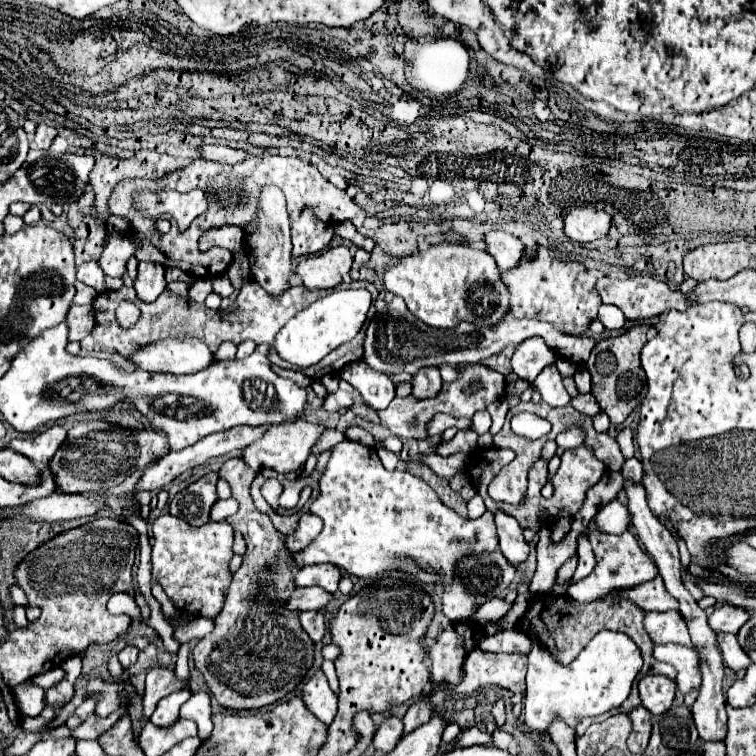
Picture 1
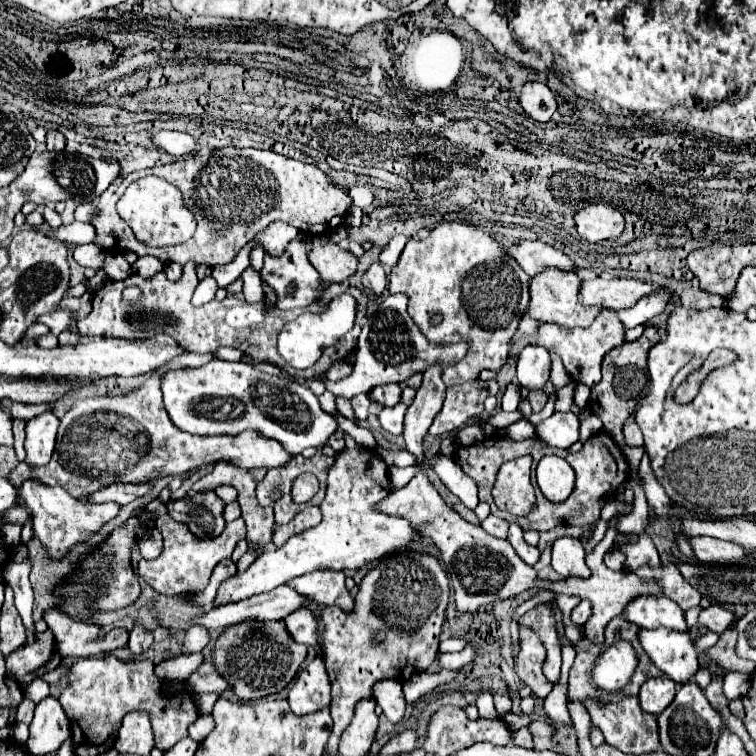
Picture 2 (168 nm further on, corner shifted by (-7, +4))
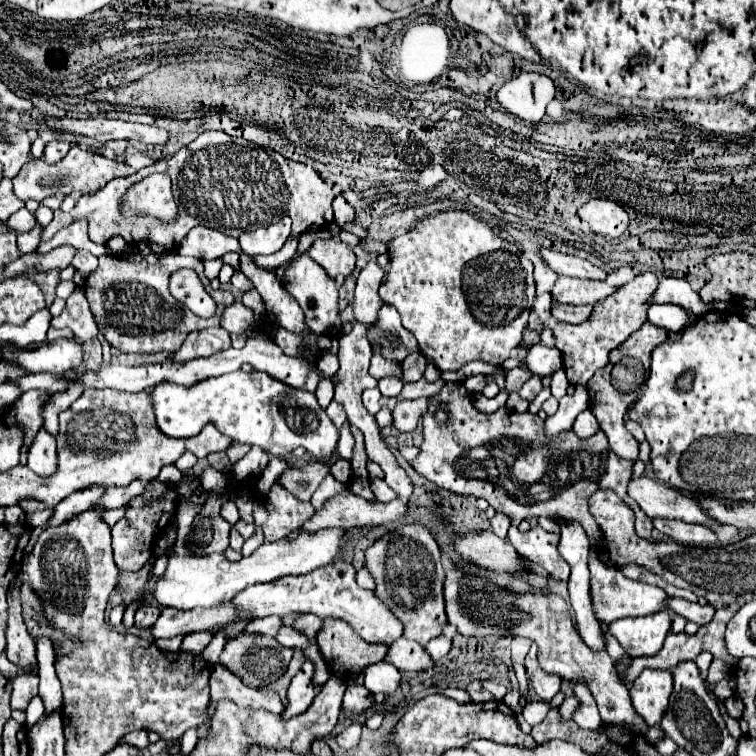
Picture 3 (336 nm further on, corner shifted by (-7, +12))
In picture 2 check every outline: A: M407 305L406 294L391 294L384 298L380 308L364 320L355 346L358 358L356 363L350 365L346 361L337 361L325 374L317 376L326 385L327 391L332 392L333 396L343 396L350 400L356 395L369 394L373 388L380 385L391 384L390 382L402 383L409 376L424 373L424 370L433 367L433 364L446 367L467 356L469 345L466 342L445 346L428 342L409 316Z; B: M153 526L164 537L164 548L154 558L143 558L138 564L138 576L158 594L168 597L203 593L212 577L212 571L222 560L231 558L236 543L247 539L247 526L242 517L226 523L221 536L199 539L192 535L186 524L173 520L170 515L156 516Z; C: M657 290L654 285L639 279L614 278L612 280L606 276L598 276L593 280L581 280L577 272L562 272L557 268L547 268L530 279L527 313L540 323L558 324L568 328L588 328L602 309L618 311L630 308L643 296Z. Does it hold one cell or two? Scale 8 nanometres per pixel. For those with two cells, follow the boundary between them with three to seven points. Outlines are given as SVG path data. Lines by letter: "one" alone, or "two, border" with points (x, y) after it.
A: two, border (353, 365), (352, 371), (342, 379), (332, 380), (324, 375)
B: one
C: two, border (581, 280), (578, 288), (579, 299), (585, 305), (599, 305), (602, 308)

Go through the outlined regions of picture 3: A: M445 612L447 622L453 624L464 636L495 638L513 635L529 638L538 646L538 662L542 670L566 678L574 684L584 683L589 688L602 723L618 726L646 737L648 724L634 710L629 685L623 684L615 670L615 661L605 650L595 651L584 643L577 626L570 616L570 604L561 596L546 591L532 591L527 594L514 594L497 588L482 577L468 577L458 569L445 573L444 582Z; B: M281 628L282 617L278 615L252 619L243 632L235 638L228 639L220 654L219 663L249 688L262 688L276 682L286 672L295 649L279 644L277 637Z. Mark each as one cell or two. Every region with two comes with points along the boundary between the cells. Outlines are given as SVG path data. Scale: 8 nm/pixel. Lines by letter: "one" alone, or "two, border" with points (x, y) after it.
A: one
B: two, border (243, 631), (259, 632), (276, 637)

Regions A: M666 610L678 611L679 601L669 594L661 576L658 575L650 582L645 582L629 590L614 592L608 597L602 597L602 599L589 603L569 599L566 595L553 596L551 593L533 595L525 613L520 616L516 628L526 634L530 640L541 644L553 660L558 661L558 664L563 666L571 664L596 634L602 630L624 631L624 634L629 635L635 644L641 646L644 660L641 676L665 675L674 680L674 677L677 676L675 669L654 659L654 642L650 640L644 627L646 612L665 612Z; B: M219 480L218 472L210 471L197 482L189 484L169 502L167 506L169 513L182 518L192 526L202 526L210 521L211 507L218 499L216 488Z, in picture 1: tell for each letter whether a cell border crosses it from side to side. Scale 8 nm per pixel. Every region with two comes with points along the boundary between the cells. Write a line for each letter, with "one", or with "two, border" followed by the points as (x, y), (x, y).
A: two, border (613, 594), (627, 597), (646, 611)
B: one

